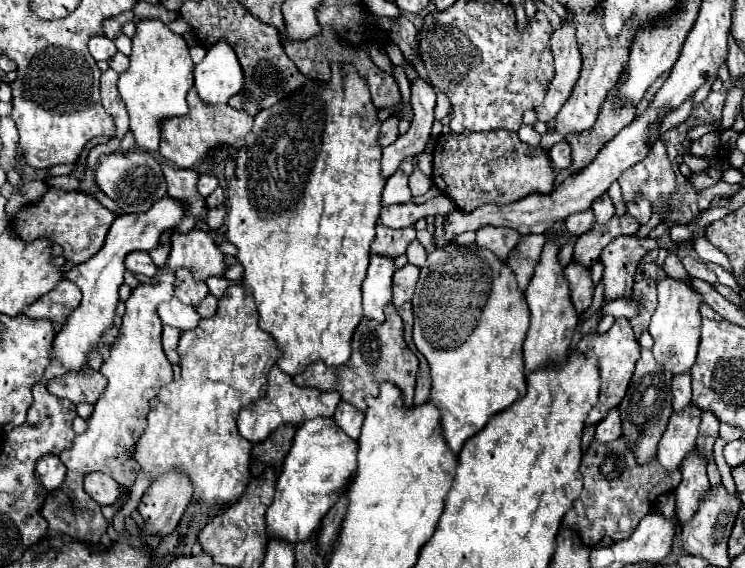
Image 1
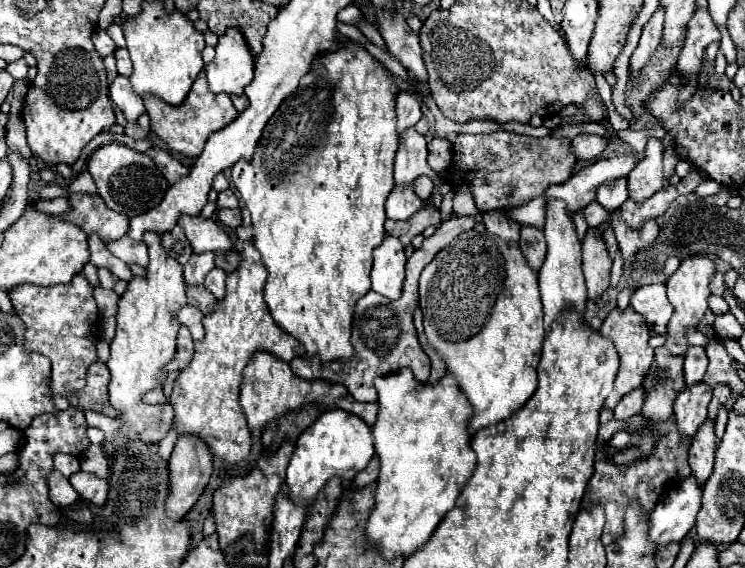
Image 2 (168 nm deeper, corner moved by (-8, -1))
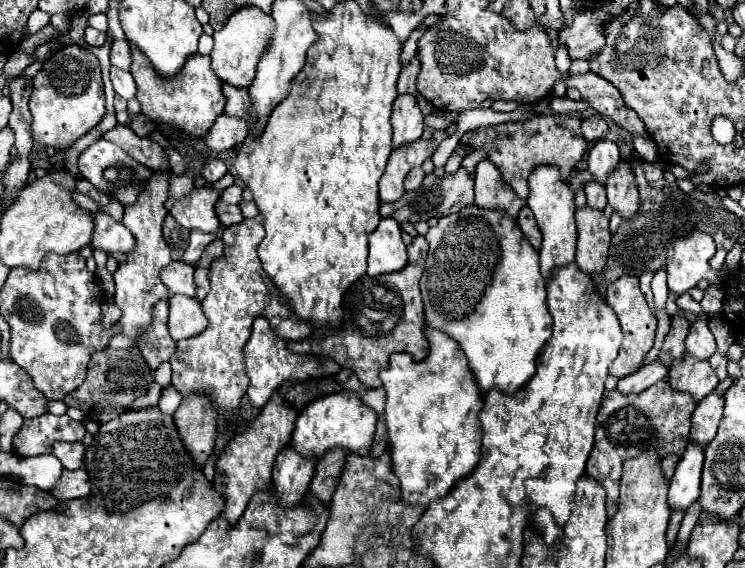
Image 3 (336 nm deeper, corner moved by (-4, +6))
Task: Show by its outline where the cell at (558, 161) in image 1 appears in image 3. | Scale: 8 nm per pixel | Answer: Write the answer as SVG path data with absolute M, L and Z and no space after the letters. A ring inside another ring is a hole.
M600 114L582 120L582 136L586 142L596 142L596 140L604 138L606 132L608 132L608 124L604 122L604 118Z

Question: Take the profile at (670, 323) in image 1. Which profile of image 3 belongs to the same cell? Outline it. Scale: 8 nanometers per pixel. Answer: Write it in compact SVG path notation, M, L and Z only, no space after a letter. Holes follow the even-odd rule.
M694 230L686 238L676 240L668 252L666 262L668 290L674 294L686 294L704 278L712 278L712 284L718 284L722 276L708 264L714 252L716 246L712 236L698 230Z

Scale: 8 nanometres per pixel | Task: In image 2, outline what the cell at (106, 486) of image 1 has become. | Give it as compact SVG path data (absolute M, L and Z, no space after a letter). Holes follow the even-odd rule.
M78 471L70 477L70 483L72 487L76 489L76 493L80 495L80 499L92 503L92 505L98 505L102 507L106 503L106 497L108 497L108 483L106 479L100 479L92 473L84 473L84 471Z

